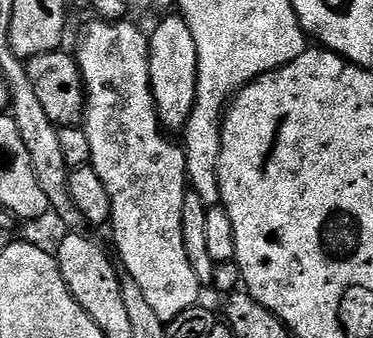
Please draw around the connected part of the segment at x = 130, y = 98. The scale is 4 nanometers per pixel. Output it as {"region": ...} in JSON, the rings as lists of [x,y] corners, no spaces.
{"region":[[[98,18],[93,22],[82,30],[81,41],[75,51],[77,68],[81,71],[87,93],[83,127],[87,142],[91,142],[89,162],[107,186],[107,194],[111,198],[111,229],[117,243],[120,267],[132,278],[135,286],[143,290],[143,298],[147,298],[151,310],[168,322],[179,318],[183,310],[194,307],[203,292],[203,285],[199,278],[195,278],[195,270],[183,246],[183,202],[187,191],[185,150],[178,141],[176,144],[169,140],[173,138],[157,116],[149,73],[148,35],[130,22],[109,23]]]}

